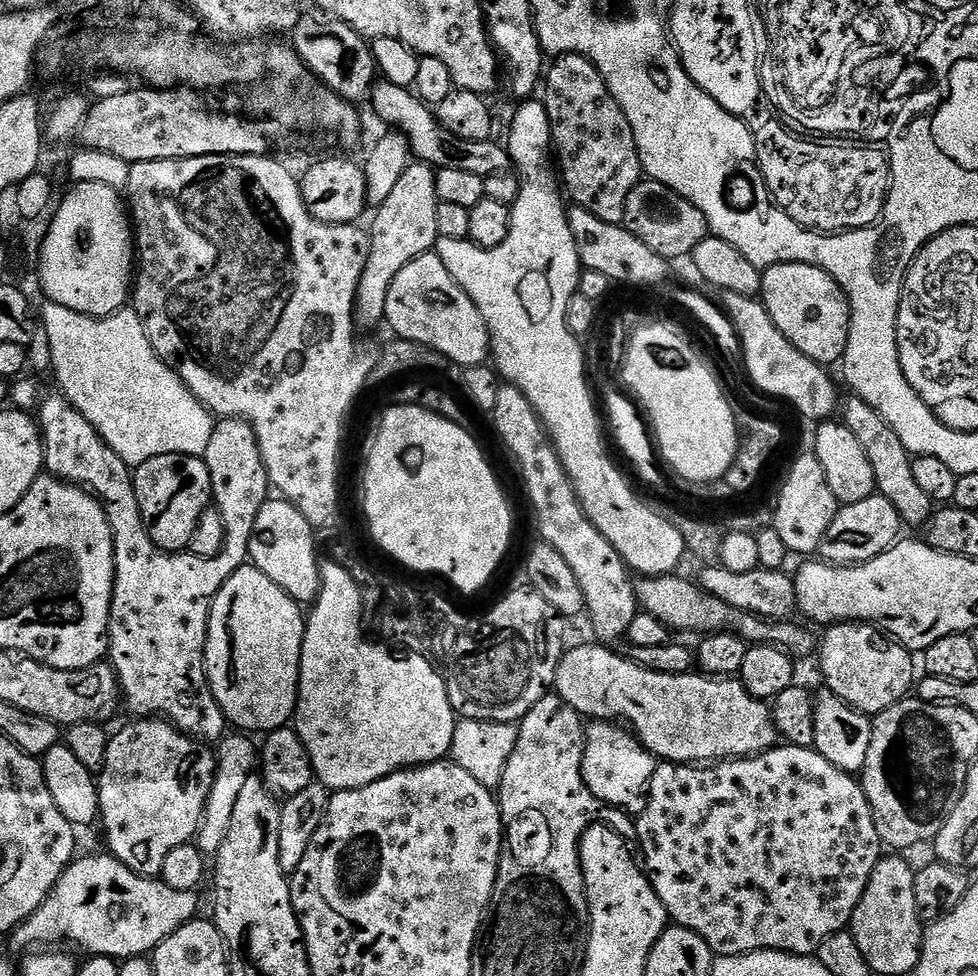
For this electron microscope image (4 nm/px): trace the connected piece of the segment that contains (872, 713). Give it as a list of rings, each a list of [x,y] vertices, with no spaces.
[[[837,622],[818,644],[820,672],[824,675],[823,687],[842,698],[859,712],[874,718],[879,712],[890,710],[898,701],[913,691],[916,672],[912,669],[913,653],[887,632],[881,632],[874,624]]]

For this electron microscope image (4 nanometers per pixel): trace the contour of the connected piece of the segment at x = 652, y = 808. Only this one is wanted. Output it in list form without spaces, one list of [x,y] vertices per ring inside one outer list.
[[[781,743],[769,752],[712,762],[707,766],[657,763],[656,773],[648,785],[646,810],[639,812],[635,820],[636,836],[640,839],[639,855],[642,857],[642,867],[652,889],[668,910],[669,921],[686,930],[694,930],[694,934],[706,941],[717,957],[741,956],[769,950],[790,956],[815,957],[822,942],[826,942],[830,934],[843,932],[851,925],[854,910],[870,882],[870,876],[874,874],[874,866],[878,866],[882,855],[878,826],[874,826],[874,814],[864,793],[863,783],[853,773],[843,772],[841,768],[834,766],[834,762],[822,758],[822,754],[817,752],[815,747],[803,748]]]

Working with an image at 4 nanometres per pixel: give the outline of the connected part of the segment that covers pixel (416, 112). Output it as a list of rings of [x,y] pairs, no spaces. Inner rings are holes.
[[[387,82],[381,83],[370,97],[371,104],[378,119],[385,120],[389,129],[401,132],[408,139],[413,157],[436,170],[466,170],[469,174],[485,177],[512,168],[512,159],[503,143],[496,144],[495,139],[470,142],[466,138],[458,138],[458,134],[450,134],[450,130],[440,125],[435,111],[409,89]]]

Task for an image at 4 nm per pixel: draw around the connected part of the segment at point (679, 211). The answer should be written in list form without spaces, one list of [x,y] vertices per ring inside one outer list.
[[[647,178],[641,179],[640,184],[630,190],[630,198],[626,198],[623,227],[669,262],[675,262],[679,256],[691,257],[694,246],[710,235],[706,218],[694,202],[682,198],[662,182]]]

